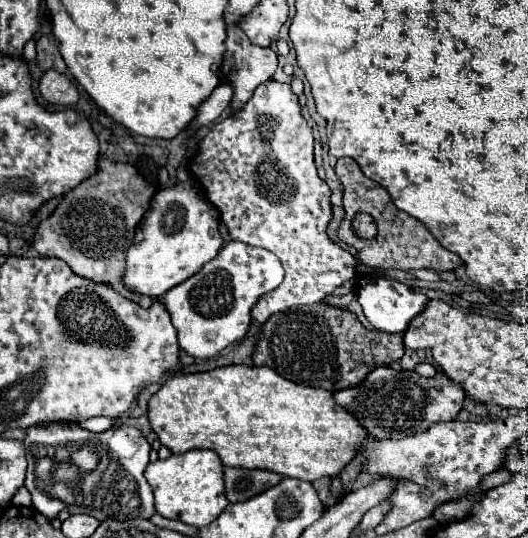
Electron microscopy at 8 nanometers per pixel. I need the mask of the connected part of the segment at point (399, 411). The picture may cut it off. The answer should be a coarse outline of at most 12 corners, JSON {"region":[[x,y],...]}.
{"region":[[377,366],[333,398],[371,438],[455,420],[465,392],[443,372]]}

